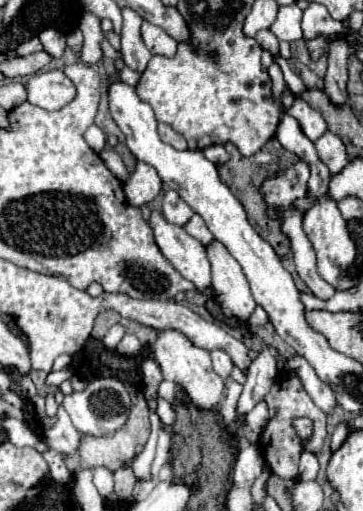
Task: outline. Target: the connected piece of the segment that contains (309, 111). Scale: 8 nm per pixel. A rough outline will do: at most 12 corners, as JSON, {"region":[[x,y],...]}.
{"region":[[300,98],[286,112],[312,142],[328,130],[324,116]]}

